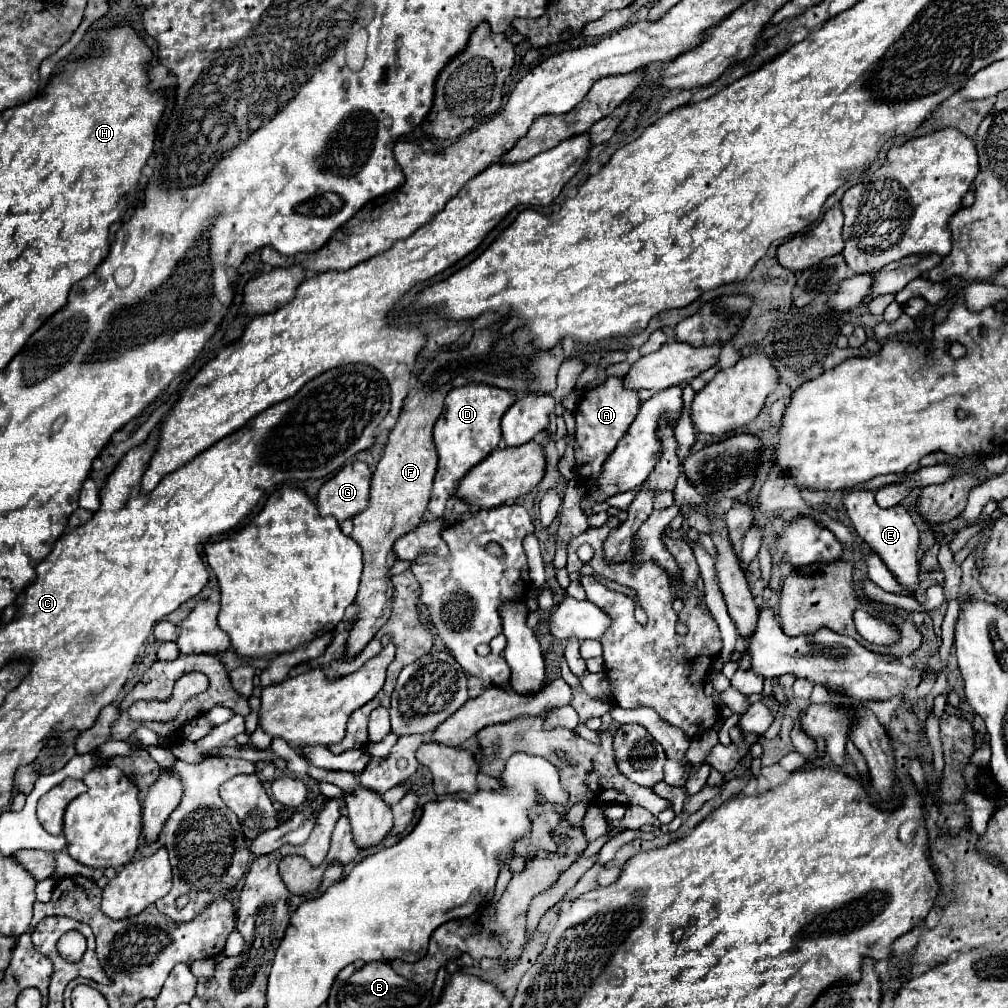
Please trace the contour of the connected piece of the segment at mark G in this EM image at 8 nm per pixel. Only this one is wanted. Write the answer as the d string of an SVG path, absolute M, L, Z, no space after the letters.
M349 463L319 489L317 509L323 517L331 515L339 523L351 519L369 505L369 487L371 471L367 463Z

